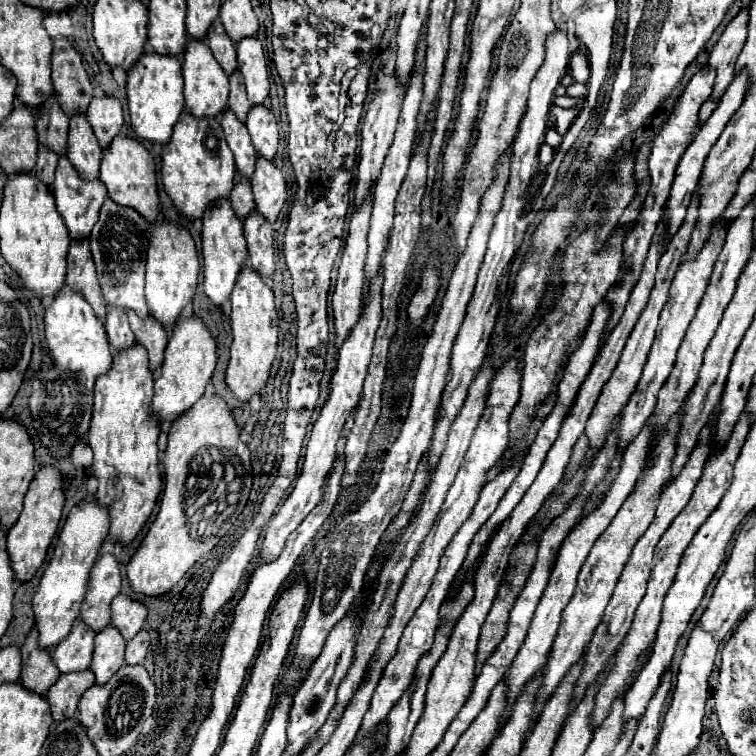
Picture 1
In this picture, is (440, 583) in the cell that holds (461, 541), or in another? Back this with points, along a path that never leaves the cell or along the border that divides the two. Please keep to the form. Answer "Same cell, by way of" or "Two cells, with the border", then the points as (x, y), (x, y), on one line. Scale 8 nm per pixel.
Same cell, by way of (453, 562)

